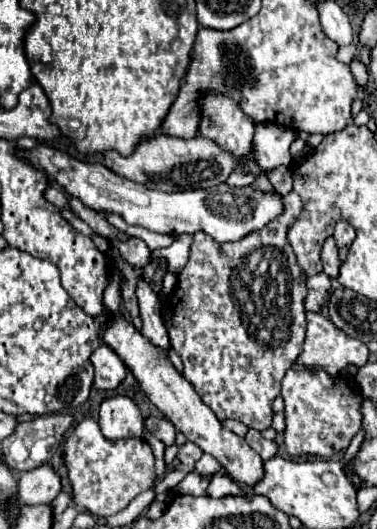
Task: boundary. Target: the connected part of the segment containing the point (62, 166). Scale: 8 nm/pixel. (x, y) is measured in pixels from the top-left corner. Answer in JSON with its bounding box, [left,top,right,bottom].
[17,143,285,243]

